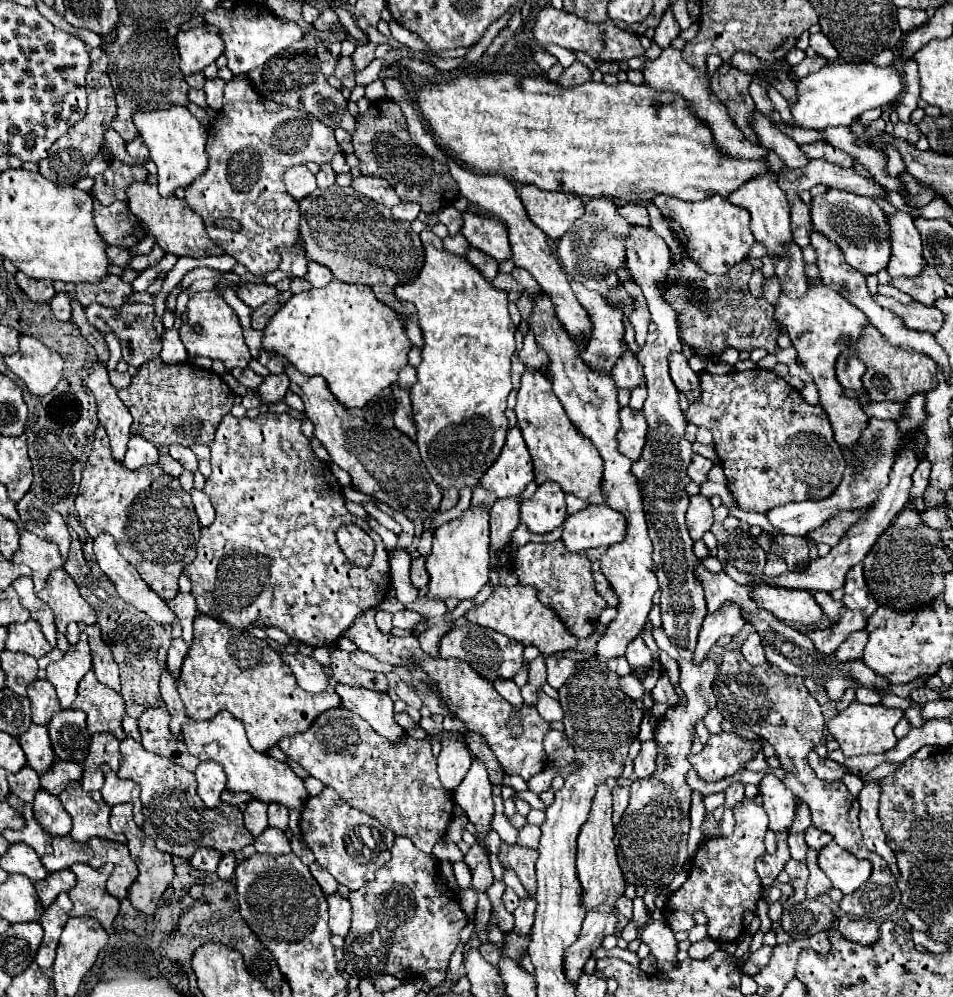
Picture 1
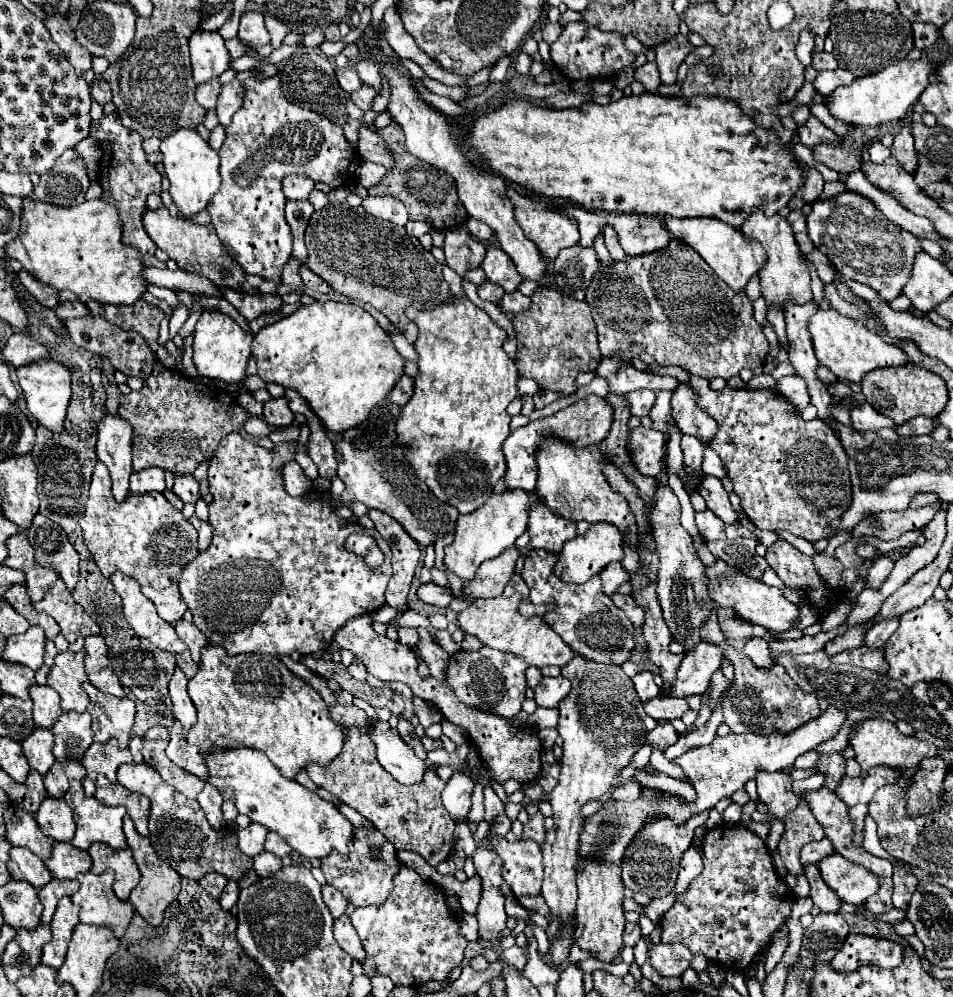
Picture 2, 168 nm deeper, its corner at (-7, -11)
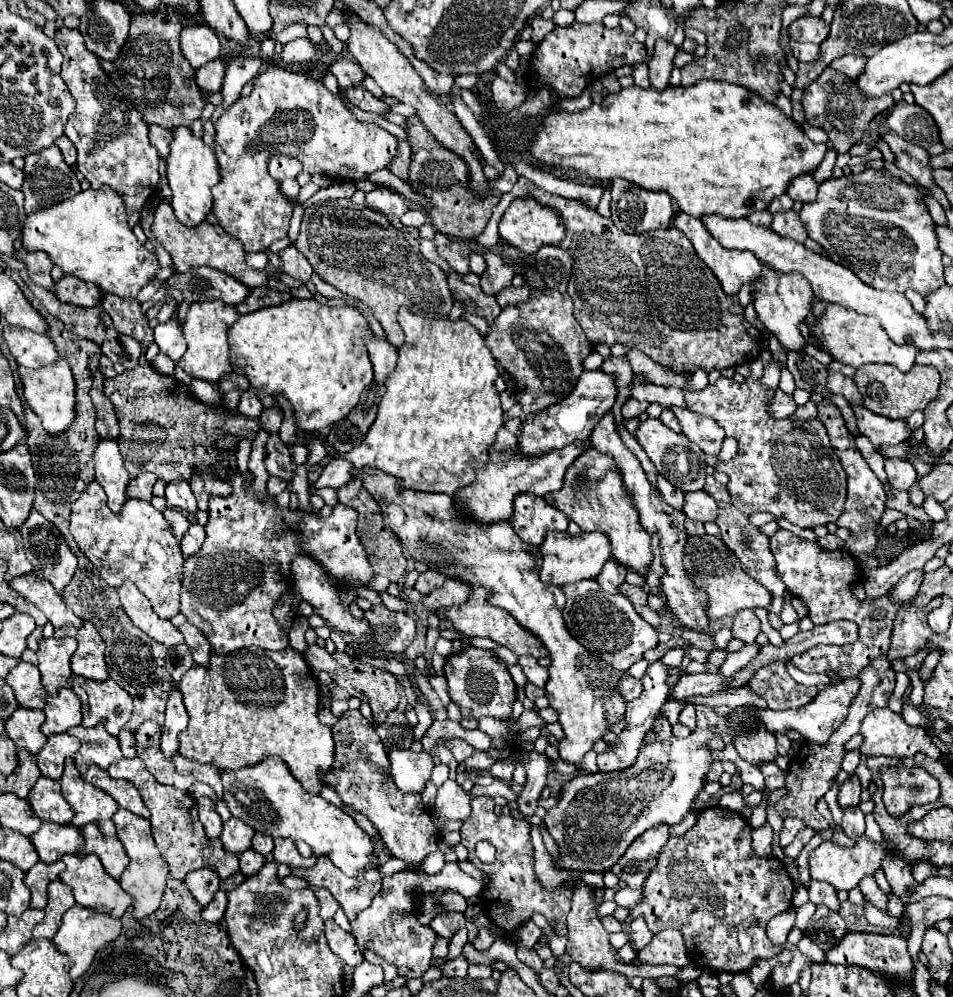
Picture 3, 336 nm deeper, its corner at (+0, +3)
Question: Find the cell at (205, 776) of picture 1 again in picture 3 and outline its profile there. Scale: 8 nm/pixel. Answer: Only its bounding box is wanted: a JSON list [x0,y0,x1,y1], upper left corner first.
[197,798,221,838]

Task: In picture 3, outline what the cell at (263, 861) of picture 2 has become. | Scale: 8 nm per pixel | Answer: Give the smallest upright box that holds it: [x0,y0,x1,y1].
[239,848,265,876]

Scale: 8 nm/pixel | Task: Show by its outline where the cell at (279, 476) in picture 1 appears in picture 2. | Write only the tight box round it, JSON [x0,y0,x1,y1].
[180,432,392,656]

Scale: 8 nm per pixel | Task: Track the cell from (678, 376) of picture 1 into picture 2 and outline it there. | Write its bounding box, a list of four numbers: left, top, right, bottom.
[672,382,718,442]

